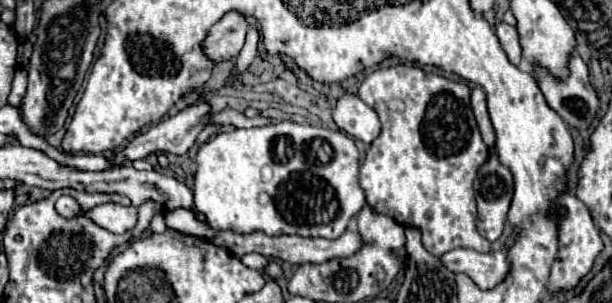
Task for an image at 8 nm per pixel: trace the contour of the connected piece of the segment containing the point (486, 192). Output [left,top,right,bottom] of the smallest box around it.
[474,154,514,242]

